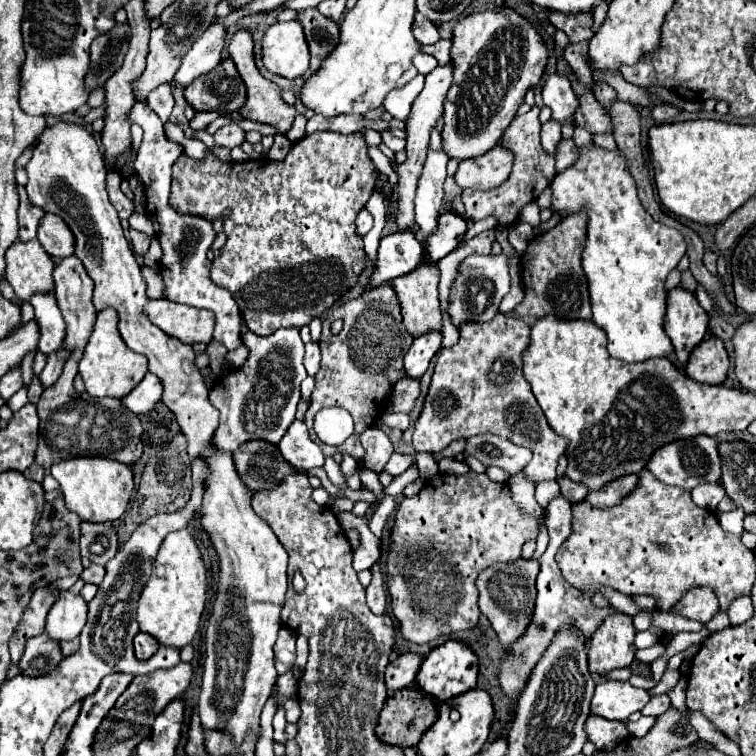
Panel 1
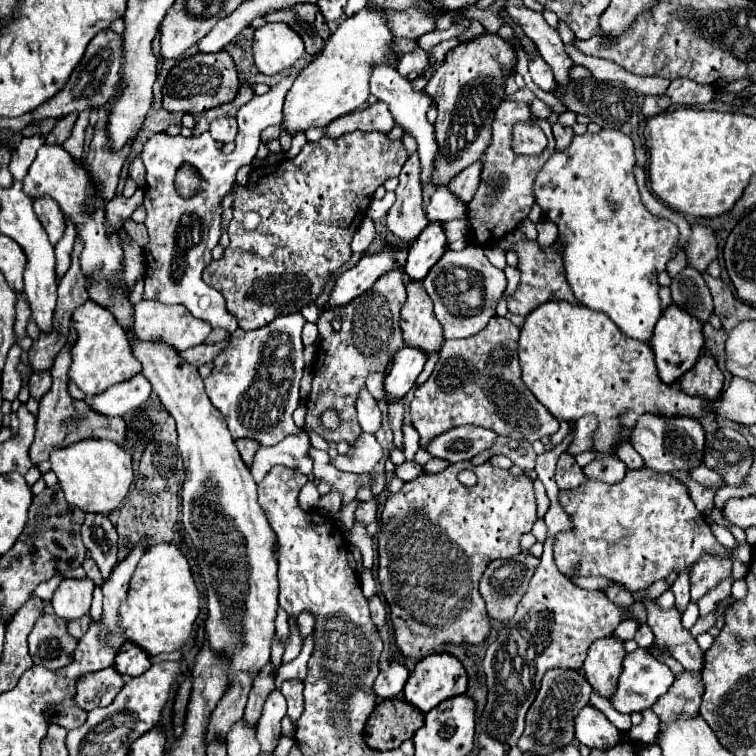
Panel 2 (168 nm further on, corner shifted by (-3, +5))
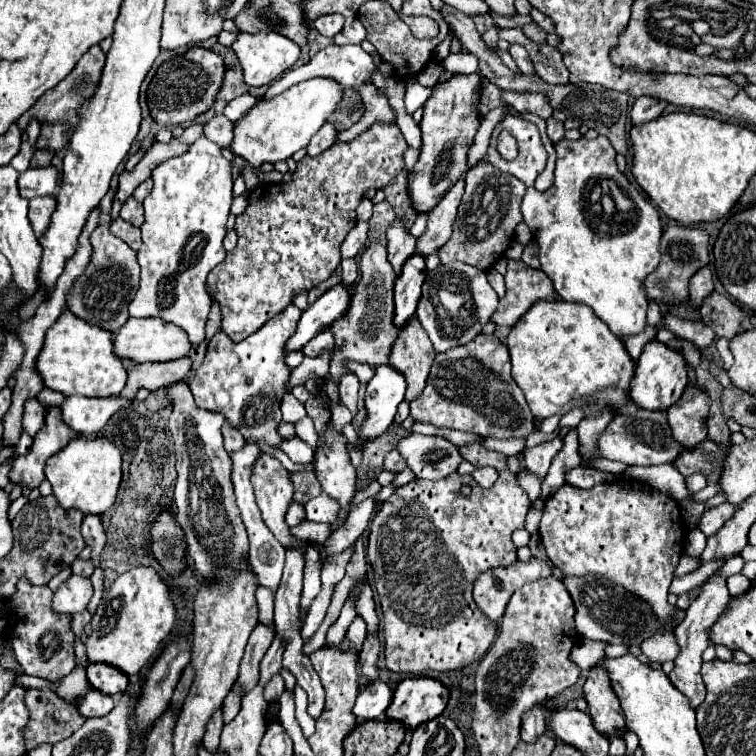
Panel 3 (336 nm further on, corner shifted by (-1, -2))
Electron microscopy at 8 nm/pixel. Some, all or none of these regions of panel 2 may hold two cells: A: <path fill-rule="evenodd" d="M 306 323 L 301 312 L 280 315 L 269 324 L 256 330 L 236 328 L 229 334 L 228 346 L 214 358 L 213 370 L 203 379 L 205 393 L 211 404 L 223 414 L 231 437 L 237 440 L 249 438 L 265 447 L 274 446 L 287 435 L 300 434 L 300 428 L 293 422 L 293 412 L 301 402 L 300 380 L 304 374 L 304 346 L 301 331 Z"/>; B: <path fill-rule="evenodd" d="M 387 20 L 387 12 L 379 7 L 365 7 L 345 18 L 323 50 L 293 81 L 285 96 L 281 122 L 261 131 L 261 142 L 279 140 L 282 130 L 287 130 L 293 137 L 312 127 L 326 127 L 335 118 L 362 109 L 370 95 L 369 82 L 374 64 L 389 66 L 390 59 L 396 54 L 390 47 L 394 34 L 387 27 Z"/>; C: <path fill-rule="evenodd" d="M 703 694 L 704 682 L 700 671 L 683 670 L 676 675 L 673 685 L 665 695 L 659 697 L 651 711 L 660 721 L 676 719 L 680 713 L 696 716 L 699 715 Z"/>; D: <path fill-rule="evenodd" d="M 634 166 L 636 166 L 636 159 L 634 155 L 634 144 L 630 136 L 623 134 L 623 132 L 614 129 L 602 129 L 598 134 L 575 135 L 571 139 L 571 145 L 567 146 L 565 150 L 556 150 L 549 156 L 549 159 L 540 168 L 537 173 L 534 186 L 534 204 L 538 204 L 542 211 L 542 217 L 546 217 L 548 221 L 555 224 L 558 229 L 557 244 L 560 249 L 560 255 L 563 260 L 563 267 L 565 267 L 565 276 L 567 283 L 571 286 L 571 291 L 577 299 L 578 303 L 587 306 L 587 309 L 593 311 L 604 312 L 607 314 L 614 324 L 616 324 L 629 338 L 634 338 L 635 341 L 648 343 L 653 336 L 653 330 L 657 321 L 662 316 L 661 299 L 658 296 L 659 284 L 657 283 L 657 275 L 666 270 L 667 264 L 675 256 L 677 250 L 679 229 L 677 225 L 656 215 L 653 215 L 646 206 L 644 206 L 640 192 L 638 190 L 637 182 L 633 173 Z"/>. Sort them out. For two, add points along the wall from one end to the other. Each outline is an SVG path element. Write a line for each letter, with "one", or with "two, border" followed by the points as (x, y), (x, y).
A: one
B: one
C: one
D: one

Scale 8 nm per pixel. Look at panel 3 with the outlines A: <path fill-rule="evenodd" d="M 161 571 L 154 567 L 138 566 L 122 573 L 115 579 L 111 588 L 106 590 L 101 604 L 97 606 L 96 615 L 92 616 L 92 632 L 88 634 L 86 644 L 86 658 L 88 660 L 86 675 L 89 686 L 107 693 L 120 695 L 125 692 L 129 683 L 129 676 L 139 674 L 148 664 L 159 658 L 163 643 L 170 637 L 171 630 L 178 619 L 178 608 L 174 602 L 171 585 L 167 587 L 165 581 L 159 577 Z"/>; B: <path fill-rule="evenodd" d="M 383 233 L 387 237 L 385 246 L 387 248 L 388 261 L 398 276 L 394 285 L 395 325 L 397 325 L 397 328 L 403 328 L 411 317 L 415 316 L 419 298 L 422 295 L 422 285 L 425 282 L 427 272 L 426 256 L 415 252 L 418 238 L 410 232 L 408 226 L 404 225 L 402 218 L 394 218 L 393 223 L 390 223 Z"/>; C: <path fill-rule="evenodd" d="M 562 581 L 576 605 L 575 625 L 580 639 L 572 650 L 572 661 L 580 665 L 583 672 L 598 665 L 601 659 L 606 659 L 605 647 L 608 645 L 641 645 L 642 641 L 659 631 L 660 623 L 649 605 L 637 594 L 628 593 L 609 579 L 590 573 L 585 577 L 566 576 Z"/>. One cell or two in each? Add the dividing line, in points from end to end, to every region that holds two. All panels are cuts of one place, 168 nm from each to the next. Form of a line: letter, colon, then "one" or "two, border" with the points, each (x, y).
A: two, border (88, 662), (108, 662), (120, 668), (128, 676)
B: two, border (414, 251), (401, 265), (398, 275)
C: two, border (580, 638), (591, 638), (610, 643)

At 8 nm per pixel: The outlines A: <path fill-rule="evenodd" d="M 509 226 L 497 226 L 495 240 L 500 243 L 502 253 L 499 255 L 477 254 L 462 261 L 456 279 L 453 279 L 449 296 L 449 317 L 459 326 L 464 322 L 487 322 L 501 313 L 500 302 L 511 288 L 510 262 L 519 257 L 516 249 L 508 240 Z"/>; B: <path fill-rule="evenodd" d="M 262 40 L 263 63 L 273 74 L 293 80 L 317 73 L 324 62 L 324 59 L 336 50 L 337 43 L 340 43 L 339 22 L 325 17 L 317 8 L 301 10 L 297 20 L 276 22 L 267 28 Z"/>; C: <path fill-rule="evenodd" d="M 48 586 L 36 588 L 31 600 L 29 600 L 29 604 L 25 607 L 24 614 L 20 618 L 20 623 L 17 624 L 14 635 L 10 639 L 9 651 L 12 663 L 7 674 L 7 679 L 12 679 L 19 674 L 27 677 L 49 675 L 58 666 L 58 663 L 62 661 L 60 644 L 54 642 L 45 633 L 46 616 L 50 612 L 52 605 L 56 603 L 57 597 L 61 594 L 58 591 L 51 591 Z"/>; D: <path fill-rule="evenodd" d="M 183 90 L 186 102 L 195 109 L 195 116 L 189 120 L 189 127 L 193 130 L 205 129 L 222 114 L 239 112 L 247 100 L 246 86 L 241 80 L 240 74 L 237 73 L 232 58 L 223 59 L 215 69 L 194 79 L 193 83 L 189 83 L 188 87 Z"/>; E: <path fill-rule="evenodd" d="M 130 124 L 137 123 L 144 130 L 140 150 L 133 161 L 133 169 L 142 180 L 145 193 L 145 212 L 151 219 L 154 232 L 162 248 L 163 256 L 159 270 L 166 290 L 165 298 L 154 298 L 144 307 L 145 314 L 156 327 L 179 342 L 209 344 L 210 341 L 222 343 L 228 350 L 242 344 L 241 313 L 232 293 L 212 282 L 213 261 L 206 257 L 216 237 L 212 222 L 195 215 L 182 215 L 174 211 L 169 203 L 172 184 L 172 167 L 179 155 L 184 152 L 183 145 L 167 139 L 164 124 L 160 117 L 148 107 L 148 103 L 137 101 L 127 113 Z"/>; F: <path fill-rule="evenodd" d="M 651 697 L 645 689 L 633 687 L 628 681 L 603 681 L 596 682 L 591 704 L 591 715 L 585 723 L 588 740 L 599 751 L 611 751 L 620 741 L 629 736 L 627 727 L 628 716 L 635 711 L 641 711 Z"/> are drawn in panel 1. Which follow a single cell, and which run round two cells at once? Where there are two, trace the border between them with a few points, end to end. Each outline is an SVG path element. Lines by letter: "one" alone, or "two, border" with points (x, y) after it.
A: one
B: two, border (297, 20), (303, 28), (308, 46), (309, 73)
C: two, border (44, 633), (32, 636), (24, 644), (17, 663), (20, 673)
D: two, border (195, 111), (215, 110), (222, 113)
E: two, border (164, 298), (197, 306), (200, 309), (209, 309), (215, 317), (212, 332), (213, 339)
F: two, border (591, 714), (608, 719), (625, 722)

